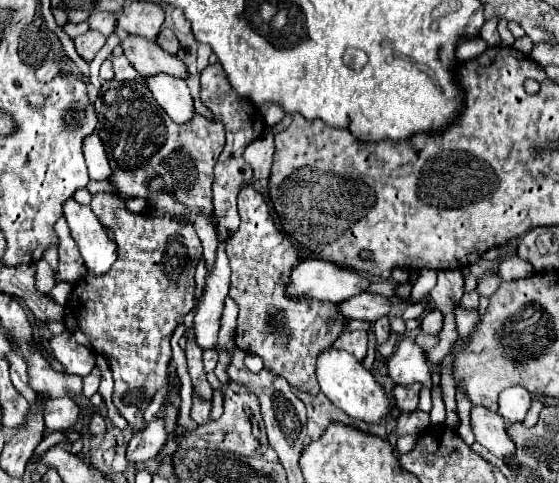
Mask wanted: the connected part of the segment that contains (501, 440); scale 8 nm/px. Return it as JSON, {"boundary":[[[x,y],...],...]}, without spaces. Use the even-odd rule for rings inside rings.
{"boundary":[[[485,407],[471,409],[471,425],[475,439],[503,463],[511,463],[515,455],[515,443],[507,435],[507,423],[501,415],[487,411]]]}

